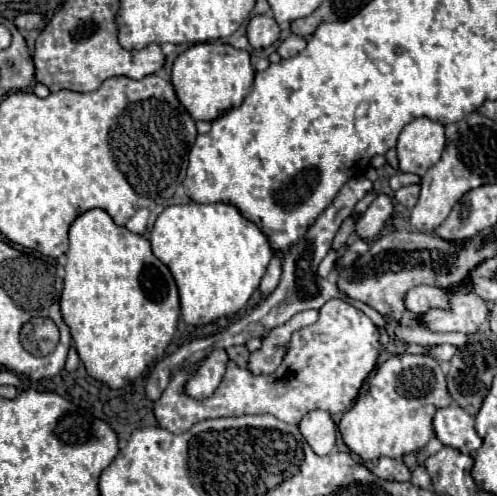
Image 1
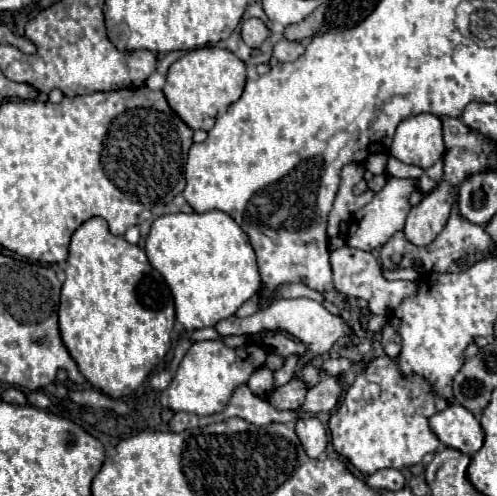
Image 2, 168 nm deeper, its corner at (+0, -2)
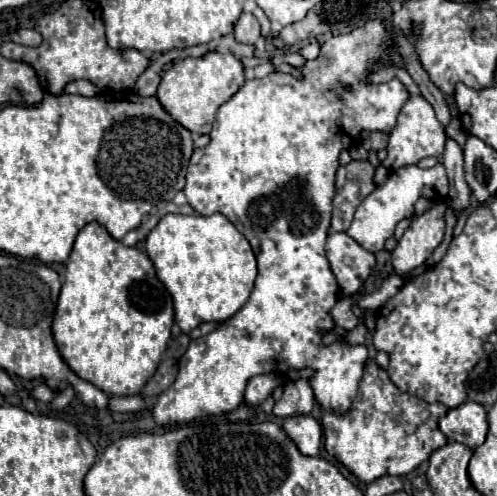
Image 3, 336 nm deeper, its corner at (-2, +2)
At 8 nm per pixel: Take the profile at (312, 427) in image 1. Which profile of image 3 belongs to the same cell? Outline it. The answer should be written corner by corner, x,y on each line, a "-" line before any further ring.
311,415
287,417
283,421
283,431
287,433
287,437
291,437
291,441
295,441
297,449
303,455
311,455
311,457
319,455
323,431
321,425

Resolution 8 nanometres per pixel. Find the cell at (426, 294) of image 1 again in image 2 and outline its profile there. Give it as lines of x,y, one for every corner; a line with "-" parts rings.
349,245
331,251
331,267
333,267
333,283
335,289
345,297
365,299
373,309
373,315
385,317
389,311
397,309
405,297
413,297
417,293
417,285
413,281
387,281
381,273
377,259
361,249
353,249

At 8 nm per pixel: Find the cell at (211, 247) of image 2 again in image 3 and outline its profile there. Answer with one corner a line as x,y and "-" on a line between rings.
215,213
211,217
203,215
165,215
157,227
147,235
145,251
153,261
159,281
173,297
175,307
175,323
181,327
183,333
189,333
201,323
211,321
227,321
233,317
249,299
257,277
257,263
249,241
223,217

